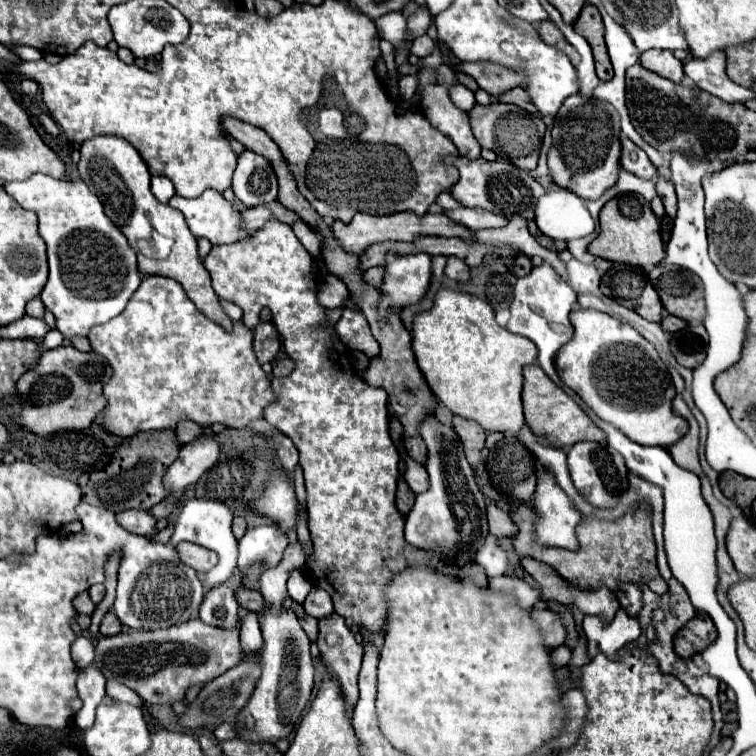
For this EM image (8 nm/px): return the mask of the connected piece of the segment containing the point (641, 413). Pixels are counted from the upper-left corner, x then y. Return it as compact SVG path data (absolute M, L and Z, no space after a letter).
M574 309L570 313L570 323L574 327L574 335L568 345L560 347L556 355L556 369L560 379L580 395L580 399L604 421L616 425L628 439L648 445L648 447L670 447L678 439L682 439L688 431L688 423L684 417L672 411L672 399L676 395L674 383L668 375L664 361L658 357L658 351L650 341L646 341L632 325L622 323L620 319L606 315L596 309Z

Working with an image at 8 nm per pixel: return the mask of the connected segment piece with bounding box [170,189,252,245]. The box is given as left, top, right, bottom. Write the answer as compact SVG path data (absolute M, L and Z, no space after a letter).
M206 189L206 191L204 191L200 197L196 197L196 199L184 199L184 197L180 197L180 195L174 195L174 197L170 199L170 207L178 209L178 211L184 215L186 225L188 225L188 229L192 231L194 237L206 237L212 245L238 243L238 241L246 241L246 239L252 237L252 235L244 229L240 209L238 209L236 205L232 205L230 201L226 201L220 191Z

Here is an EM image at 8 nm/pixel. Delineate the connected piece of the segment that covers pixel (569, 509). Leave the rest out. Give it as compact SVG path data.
M544 467L540 469L534 507L540 513L540 519L536 521L538 543L576 551L578 541L574 529L582 517L574 511L574 503L570 503L568 495L554 483L554 475Z

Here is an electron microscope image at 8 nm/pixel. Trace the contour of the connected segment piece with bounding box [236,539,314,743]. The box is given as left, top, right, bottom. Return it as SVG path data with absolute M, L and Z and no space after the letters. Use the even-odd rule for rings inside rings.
M294 539L284 551L282 561L276 567L266 569L260 579L260 593L264 595L264 601L268 605L262 619L262 627L260 627L264 637L262 677L254 689L252 699L236 717L238 725L242 723L242 719L256 721L254 735L238 735L240 739L250 743L276 743L280 739L286 739L296 729L302 717L302 711L306 709L312 695L314 665L310 657L310 639L300 627L296 615L288 609L282 609L282 601L288 595L286 581L294 569L304 569L304 565L306 565L306 549L298 539Z

